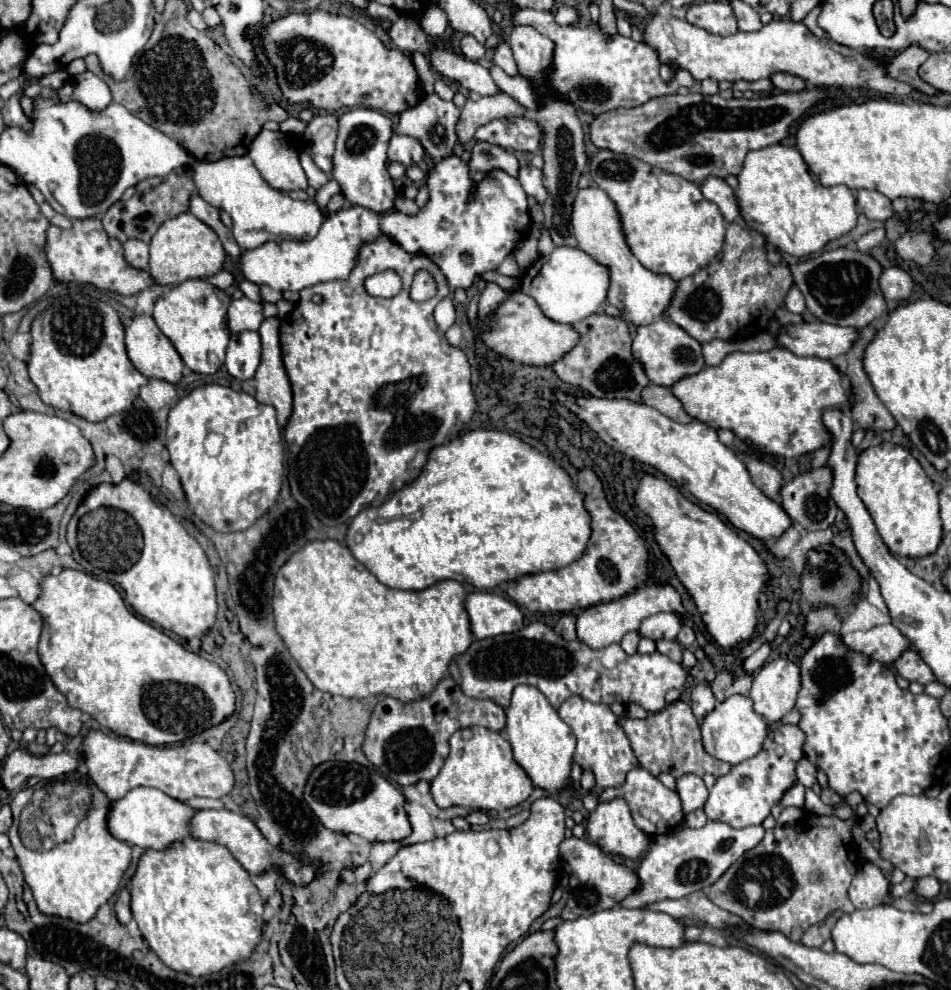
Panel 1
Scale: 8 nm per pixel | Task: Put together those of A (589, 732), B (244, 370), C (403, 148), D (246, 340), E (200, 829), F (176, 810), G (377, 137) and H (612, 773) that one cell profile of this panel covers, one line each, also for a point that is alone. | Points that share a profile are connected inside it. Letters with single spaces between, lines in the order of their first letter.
A H
B D
C
E
F
G

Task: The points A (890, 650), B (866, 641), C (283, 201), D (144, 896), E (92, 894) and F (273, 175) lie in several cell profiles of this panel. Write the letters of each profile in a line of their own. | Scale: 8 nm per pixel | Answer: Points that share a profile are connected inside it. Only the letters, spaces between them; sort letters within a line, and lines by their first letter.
A B
C
D
E
F

